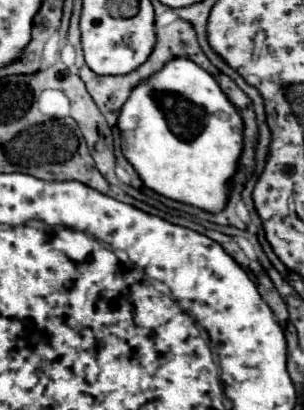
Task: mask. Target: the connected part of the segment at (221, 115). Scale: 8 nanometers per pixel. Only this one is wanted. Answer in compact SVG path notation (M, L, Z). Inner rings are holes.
M173 58L171 62L165 62L165 66L151 78L139 82L121 106L117 128L121 132L123 156L137 170L147 188L171 200L197 206L205 212L215 214L225 208L229 194L227 182L237 170L237 160L243 148L243 120L221 92L215 78L195 62L189 58Z

